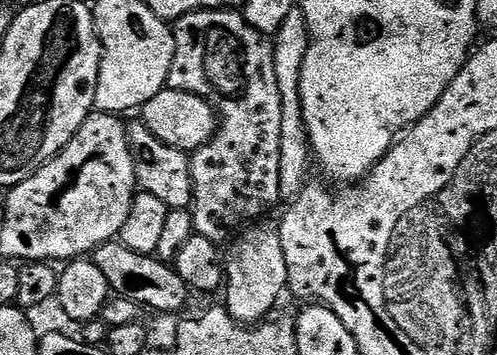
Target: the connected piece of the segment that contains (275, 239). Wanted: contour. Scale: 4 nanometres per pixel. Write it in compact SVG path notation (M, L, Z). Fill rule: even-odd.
M265 219L244 228L230 244L230 257L225 263L226 311L239 324L256 325L272 313L279 295L288 288L288 267L285 253L281 248L279 224L276 220Z

